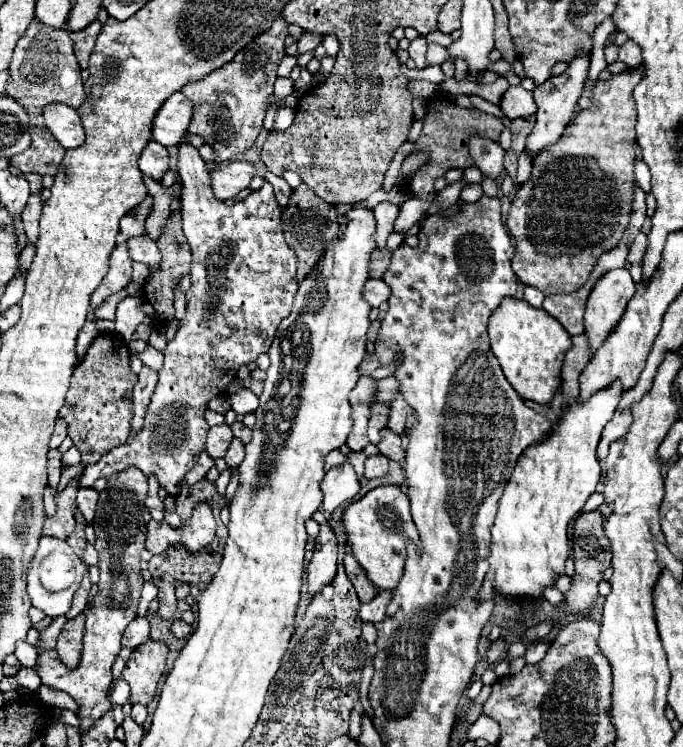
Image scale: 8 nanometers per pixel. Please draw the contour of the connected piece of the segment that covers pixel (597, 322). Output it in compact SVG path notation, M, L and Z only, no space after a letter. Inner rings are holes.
M627 269L609 271L597 281L585 309L585 335L589 339L591 357L617 327L633 293L635 283Z

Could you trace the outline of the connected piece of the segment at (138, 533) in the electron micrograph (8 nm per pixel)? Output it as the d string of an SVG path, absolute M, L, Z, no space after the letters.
M129 467L117 475L137 475L137 481L131 477L117 477L123 491L101 491L99 493L99 509L95 517L95 549L99 553L99 593L93 599L93 607L87 611L87 629L83 637L83 657L75 671L69 671L59 661L55 649L43 651L37 659L37 673L41 681L53 689L69 693L81 707L81 731L89 731L101 715L111 709L111 701L107 699L107 687L113 681L111 665L115 663L121 651L121 637L127 625L137 617L139 595L145 579L141 577L141 551L145 549L145 525L151 521L149 509L145 507L147 497L147 477Z

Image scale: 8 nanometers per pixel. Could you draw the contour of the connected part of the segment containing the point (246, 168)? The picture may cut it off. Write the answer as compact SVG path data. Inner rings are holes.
M231 161L229 165L211 171L213 193L221 201L237 197L239 191L249 187L249 183L255 175L257 175L257 169L255 169L253 163L249 163L249 161Z

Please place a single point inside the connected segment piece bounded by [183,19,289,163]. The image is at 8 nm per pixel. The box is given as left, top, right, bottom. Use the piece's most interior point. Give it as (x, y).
(230, 104)

